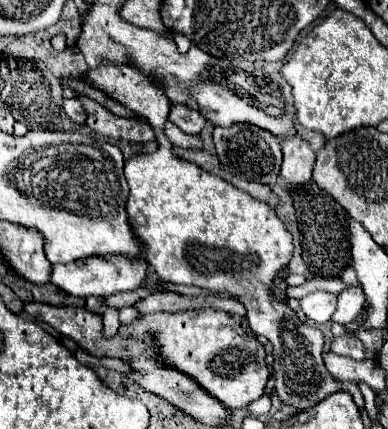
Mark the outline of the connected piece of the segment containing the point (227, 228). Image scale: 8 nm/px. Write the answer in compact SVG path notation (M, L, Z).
M101 65L95 69L87 69L85 73L79 73L79 79L83 79L87 85L91 85L99 91L105 91L109 97L113 97L121 105L129 107L131 111L141 113L145 119L149 119L149 123L159 139L159 149L155 153L137 155L125 163L125 179L131 189L129 199L127 199L127 217L131 221L133 233L137 235L137 241L143 243L141 257L153 267L153 271L159 275L159 279L169 281L169 283L179 283L179 285L191 285L191 287L199 287L199 289L215 291L215 293L223 291L223 293L229 293L239 303L243 303L243 307L247 309L249 327L257 335L265 335L275 347L273 349L273 355L275 355L273 367L277 371L275 391L277 391L279 399L285 401L287 405L295 405L299 411L305 411L305 409L317 405L319 401L323 401L327 395L331 395L339 389L345 389L353 395L359 410L364 410L365 401L363 401L359 387L355 383L335 381L331 377L331 373L325 369L323 357L321 357L321 351L325 345L323 333L319 329L299 321L295 311L291 311L285 303L281 303L273 297L273 281L279 275L279 271L285 269L293 257L291 233L285 229L283 221L275 215L275 211L267 203L229 185L221 177L211 175L211 173L203 171L201 167L197 167L195 163L181 159L173 151L173 147L167 141L165 129L163 129L165 121L169 119L171 101L167 95L163 95L165 91L159 89L143 71L139 73L135 67L127 67L127 65L115 65L115 67Z

